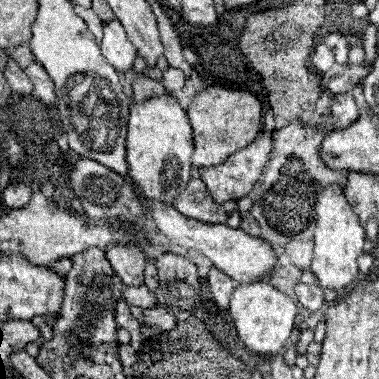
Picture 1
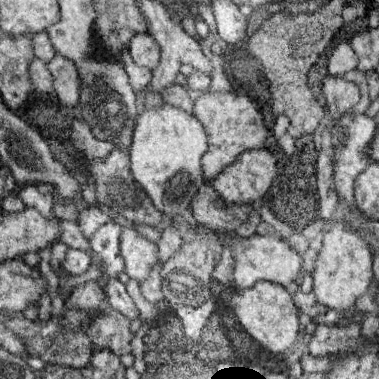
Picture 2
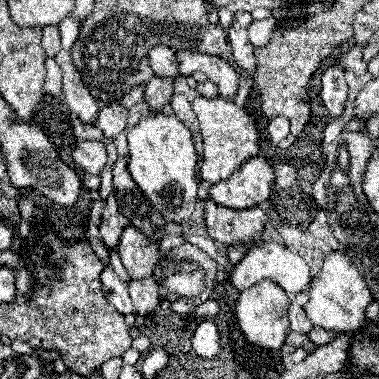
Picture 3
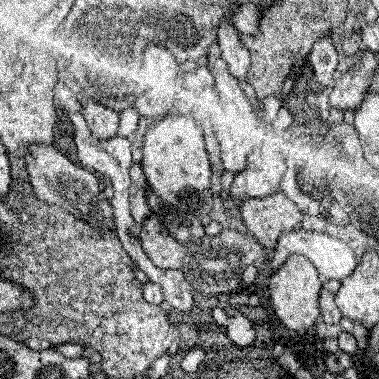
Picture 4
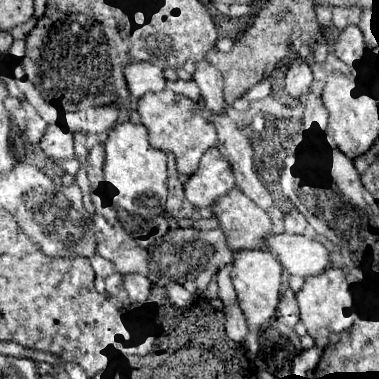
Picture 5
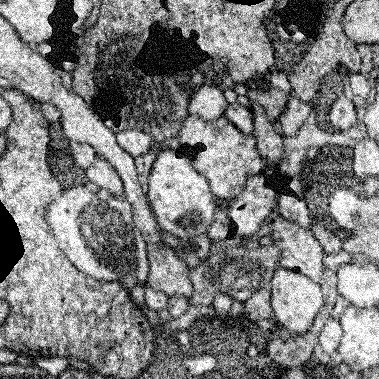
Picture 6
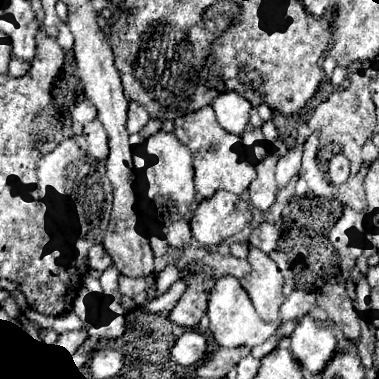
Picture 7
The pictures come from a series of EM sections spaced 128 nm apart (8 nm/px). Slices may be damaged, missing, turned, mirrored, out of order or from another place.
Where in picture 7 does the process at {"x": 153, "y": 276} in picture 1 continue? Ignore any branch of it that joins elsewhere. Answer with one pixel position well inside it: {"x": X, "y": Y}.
{"x": 165, "y": 172}

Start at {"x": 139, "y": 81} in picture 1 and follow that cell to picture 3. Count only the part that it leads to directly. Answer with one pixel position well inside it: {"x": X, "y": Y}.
{"x": 182, "y": 109}

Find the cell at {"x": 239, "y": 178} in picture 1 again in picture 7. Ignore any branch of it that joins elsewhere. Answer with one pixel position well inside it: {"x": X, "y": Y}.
{"x": 217, "y": 219}

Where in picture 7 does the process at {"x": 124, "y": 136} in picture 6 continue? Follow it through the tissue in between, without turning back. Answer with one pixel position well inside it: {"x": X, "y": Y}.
{"x": 137, "y": 118}

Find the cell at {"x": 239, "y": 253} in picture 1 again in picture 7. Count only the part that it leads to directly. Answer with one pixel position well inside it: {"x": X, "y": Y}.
{"x": 313, "y": 344}

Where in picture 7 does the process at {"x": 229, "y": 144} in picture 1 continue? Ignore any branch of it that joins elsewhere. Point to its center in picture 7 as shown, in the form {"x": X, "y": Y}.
{"x": 219, "y": 163}

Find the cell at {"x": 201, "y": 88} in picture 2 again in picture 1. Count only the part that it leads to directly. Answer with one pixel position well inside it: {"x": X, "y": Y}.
{"x": 175, "y": 80}

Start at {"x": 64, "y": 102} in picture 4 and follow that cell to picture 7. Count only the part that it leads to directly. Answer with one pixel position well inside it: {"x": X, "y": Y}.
{"x": 84, "y": 114}

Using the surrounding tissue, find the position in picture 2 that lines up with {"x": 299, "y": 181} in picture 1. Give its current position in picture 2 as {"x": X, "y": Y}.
{"x": 310, "y": 184}

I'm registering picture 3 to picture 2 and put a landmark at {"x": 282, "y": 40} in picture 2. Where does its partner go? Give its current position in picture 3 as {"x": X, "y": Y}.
{"x": 288, "y": 44}

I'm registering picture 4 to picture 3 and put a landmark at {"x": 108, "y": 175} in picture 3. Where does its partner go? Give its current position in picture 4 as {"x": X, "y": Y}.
{"x": 126, "y": 174}

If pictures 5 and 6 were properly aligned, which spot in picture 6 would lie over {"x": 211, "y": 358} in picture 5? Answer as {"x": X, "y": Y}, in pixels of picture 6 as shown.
{"x": 246, "y": 378}

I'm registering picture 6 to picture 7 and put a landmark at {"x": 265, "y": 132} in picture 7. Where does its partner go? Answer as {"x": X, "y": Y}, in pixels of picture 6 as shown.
{"x": 257, "y": 116}

